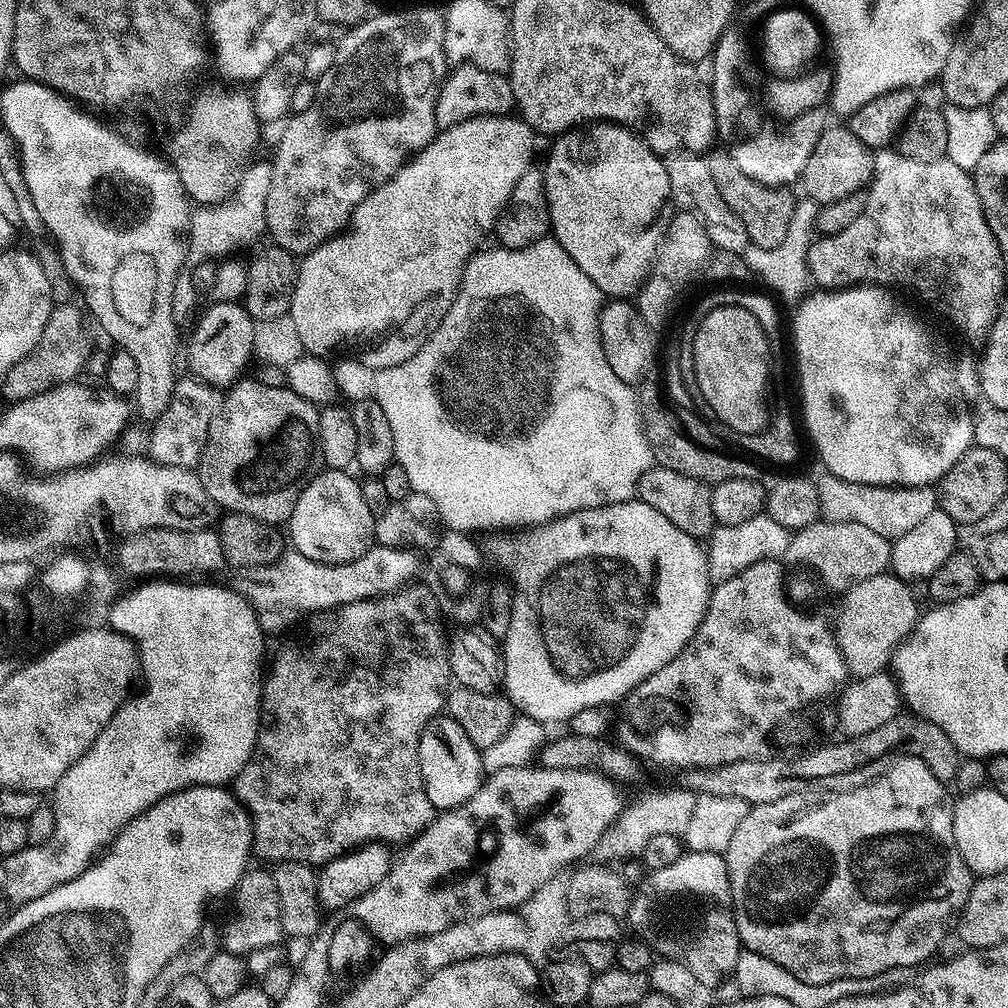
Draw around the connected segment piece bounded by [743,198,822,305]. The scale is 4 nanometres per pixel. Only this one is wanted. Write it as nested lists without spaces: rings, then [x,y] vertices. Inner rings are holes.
[[[800,198],[796,201],[794,218],[790,222],[790,230],[786,230],[786,238],[778,242],[778,246],[773,248],[749,247],[743,253],[743,258],[748,264],[748,271],[753,277],[757,276],[763,287],[769,293],[775,294],[779,299],[784,299],[786,303],[795,305],[804,299],[810,288],[810,277],[808,275],[808,251],[812,241],[818,235],[816,223],[820,218],[822,205],[816,200]],[[808,288],[808,289],[807,289]],[[777,292],[777,293],[776,293]],[[780,296],[781,298],[780,298]]]

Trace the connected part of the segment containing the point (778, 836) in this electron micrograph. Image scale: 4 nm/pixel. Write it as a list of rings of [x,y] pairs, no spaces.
[[[902,756],[891,761],[890,766],[885,767],[884,773],[881,776],[877,776],[876,779],[871,780],[870,783],[864,784],[860,788],[849,788],[842,792],[825,790],[823,792],[789,794],[786,798],[778,798],[778,802],[751,805],[749,812],[742,822],[739,823],[737,830],[734,831],[728,850],[723,853],[724,861],[728,867],[730,890],[732,891],[731,909],[733,916],[736,917],[736,929],[740,935],[741,945],[747,951],[754,954],[762,954],[762,958],[770,958],[770,962],[778,962],[778,966],[782,966],[782,970],[790,970],[790,974],[794,974],[794,978],[802,978],[802,982],[810,982],[811,984],[825,984],[826,982],[834,982],[838,978],[870,978],[874,974],[882,974],[882,970],[894,970],[894,966],[920,966],[925,962],[931,961],[933,959],[931,956],[939,950],[940,943],[943,942],[944,935],[948,932],[948,923],[951,920],[953,923],[959,917],[974,883],[972,871],[966,866],[966,862],[954,842],[954,818],[952,817],[954,804],[951,799],[948,801],[948,792],[944,788],[947,788],[945,781],[934,778],[934,774],[930,770],[930,766],[926,766],[926,762],[922,762],[913,756]]]

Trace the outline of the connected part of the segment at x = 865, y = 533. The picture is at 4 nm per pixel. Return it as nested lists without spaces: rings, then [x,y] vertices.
[[[821,518],[792,532],[792,541],[790,546],[786,546],[783,559],[789,565],[805,564],[805,569],[811,570],[821,581],[824,579],[830,587],[847,590],[858,586],[858,582],[866,582],[866,578],[874,578],[879,572],[888,572],[892,562],[892,546],[889,537],[874,534],[870,526]]]

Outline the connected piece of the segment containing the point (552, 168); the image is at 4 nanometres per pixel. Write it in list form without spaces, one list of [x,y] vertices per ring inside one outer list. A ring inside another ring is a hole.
[[[588,122],[569,128],[551,144],[548,161],[542,167],[551,235],[605,297],[635,297],[652,269],[652,259],[674,215],[670,174],[666,174],[663,159],[631,128],[611,122]]]

